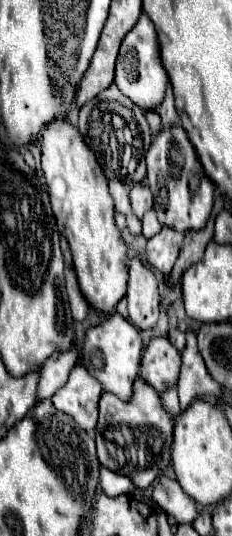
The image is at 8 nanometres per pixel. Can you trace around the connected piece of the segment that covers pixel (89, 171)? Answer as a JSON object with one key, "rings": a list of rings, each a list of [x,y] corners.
{"rings":[[[55,119],[53,123],[49,123],[49,127],[45,127],[45,131],[41,131],[39,147],[41,147],[41,167],[43,167],[45,185],[47,185],[47,191],[51,197],[51,207],[53,207],[61,235],[69,241],[79,287],[85,293],[85,299],[91,303],[93,309],[111,313],[115,303],[127,293],[129,259],[127,259],[127,245],[125,245],[119,229],[115,227],[113,199],[109,195],[107,179],[101,171],[101,165],[97,163],[97,159],[93,159],[93,153],[89,151],[89,147],[85,147],[81,133],[77,131],[75,125],[71,125],[69,119]]]}

